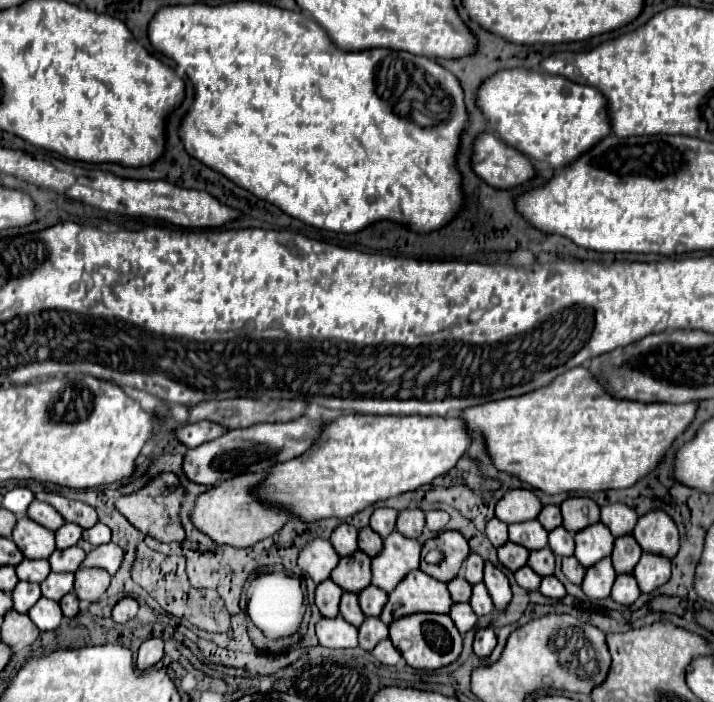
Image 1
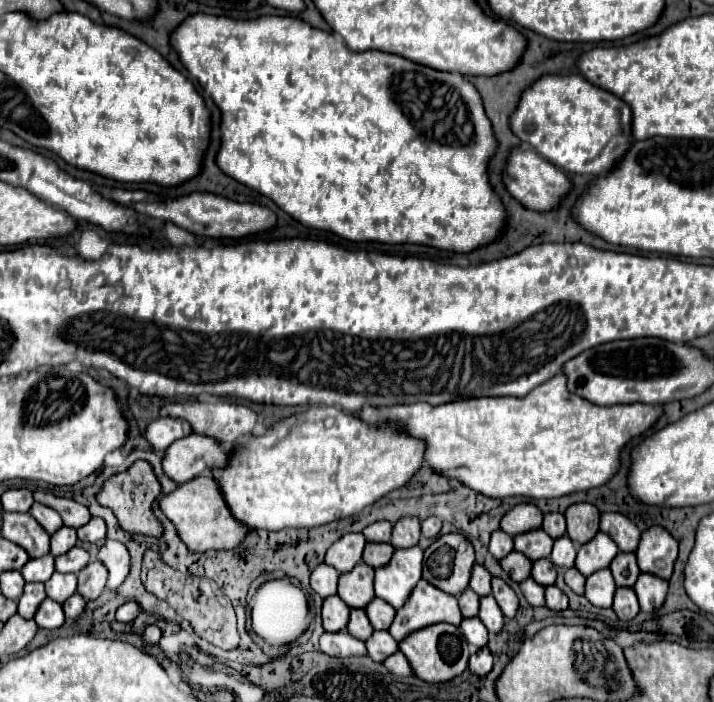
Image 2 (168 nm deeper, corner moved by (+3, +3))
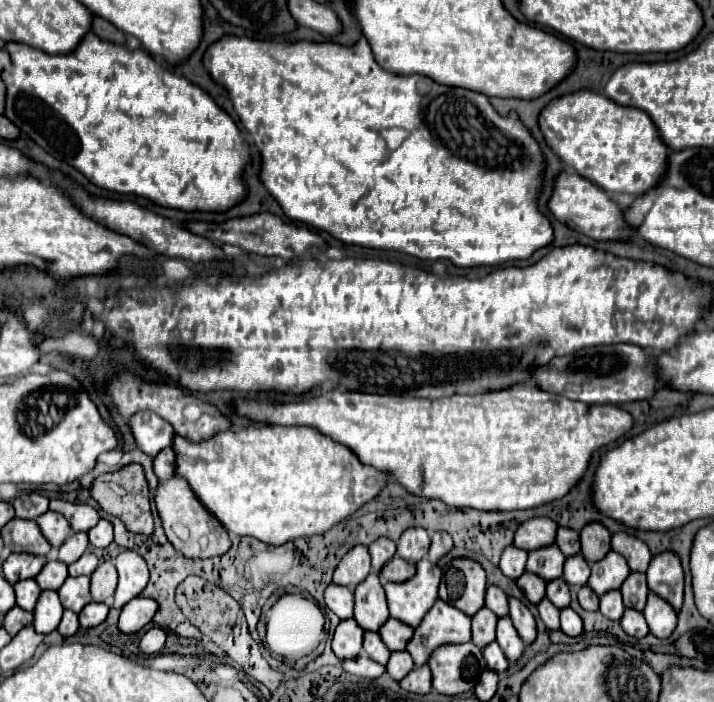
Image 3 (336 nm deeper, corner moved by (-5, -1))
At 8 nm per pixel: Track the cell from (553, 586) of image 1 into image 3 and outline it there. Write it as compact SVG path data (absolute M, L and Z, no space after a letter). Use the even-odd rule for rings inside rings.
M571 607L561 611L561 631L569 637L577 637L583 633L583 621Z

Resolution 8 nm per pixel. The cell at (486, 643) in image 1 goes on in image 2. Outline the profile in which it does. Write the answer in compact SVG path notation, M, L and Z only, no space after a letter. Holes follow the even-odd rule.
M481 647L481 649L477 651L477 655L471 655L471 657L469 657L469 669L471 669L473 673L477 673L477 675L489 673L491 667L493 667L493 655L491 655L489 647Z

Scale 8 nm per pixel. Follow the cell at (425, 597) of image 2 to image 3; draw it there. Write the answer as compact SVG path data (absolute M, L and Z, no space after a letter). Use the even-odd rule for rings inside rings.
M437 599L437 603L423 617L415 629L413 639L407 645L415 665L425 665L429 655L445 643L467 643L471 641L471 617Z

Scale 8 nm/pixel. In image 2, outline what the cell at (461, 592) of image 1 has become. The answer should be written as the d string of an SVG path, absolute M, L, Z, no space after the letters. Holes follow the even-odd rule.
M465 589L465 593L461 593L457 597L457 601L459 601L459 607L461 607L463 617L477 615L477 611L479 611L479 595L473 595L471 589Z

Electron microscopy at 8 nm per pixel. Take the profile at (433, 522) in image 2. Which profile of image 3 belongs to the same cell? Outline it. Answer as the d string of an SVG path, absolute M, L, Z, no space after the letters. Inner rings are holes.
M437 531L433 537L431 537L431 549L429 549L429 561L431 563L439 563L441 557L445 557L451 549L453 549L453 539L449 537L449 533L443 533L443 531Z

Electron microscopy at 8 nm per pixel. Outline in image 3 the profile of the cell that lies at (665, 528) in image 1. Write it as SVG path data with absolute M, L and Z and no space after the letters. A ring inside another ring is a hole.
M671 551L659 553L653 557L647 571L649 591L667 601L675 613L681 611L683 605L683 569L679 557Z

